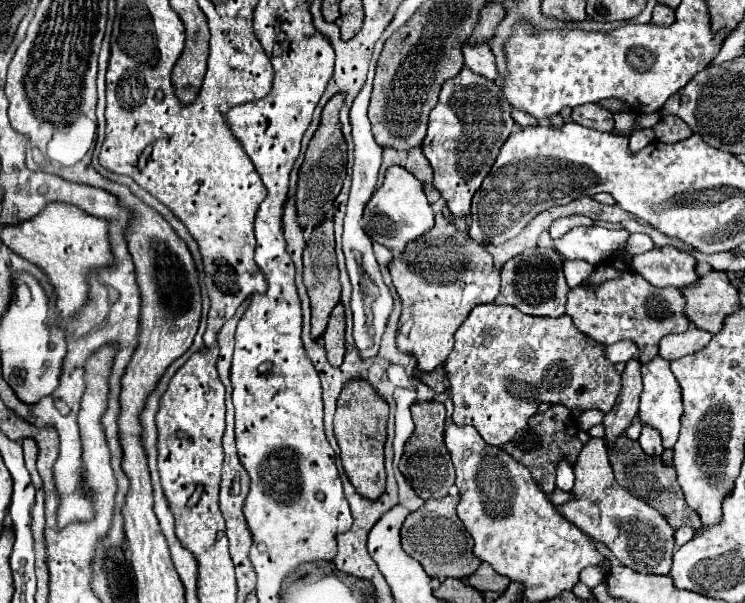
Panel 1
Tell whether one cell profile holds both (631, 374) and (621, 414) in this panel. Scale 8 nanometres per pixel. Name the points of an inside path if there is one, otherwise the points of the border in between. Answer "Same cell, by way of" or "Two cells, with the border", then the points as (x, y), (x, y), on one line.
Same cell, by way of (628, 394)

